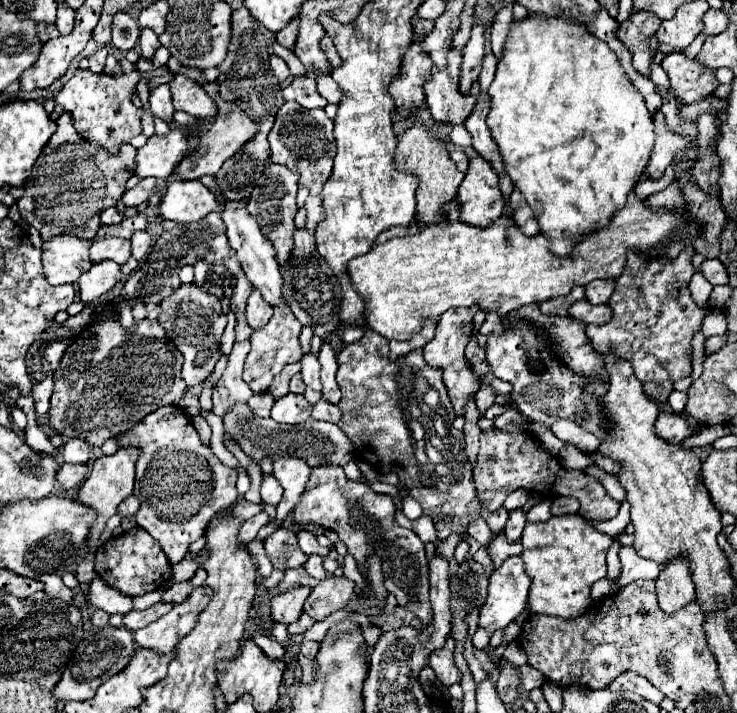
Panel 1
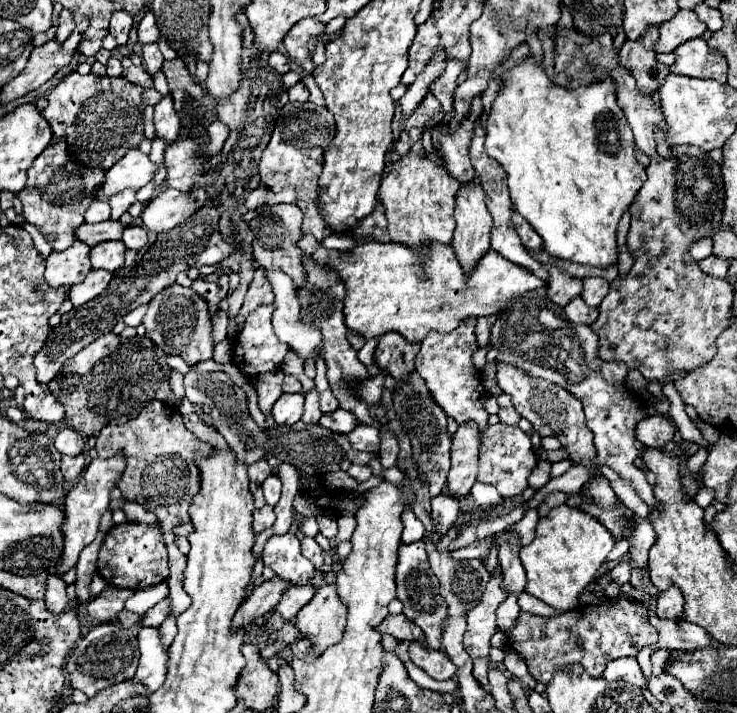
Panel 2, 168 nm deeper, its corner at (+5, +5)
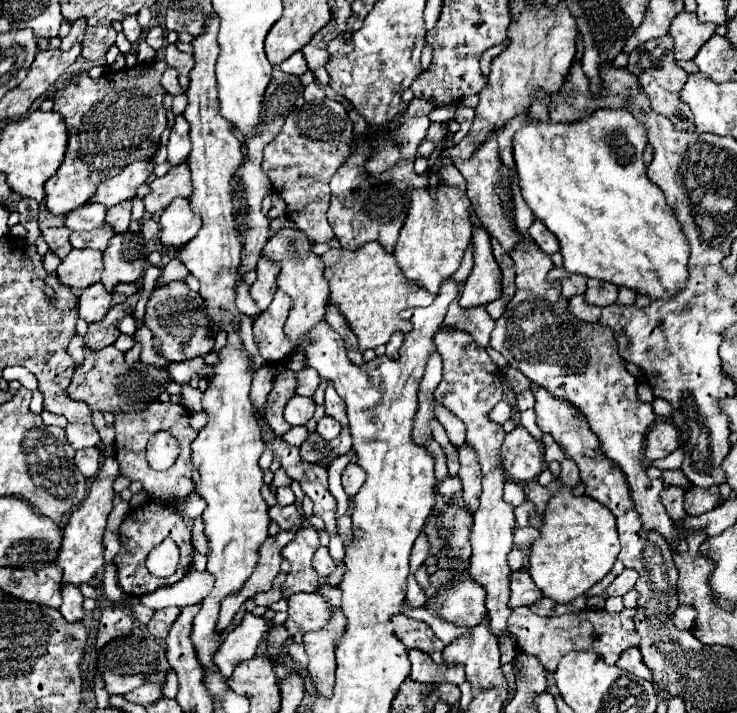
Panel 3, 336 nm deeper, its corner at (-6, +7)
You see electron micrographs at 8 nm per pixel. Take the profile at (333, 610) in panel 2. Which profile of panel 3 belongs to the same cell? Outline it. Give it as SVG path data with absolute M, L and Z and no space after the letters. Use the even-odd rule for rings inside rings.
M336 611L324 629L304 633L304 647L308 655L308 673L312 681L316 683L316 691L322 697L332 695L334 669L336 669L334 643L344 633L344 623L346 619L342 611Z

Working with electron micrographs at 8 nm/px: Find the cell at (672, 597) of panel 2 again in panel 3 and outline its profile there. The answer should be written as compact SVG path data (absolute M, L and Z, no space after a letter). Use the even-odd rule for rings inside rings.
M682 605L676 609L676 613L674 613L674 617L672 617L674 625L676 625L680 631L690 631L692 625L694 625L694 619L696 619L696 609L692 609L692 607L682 607Z

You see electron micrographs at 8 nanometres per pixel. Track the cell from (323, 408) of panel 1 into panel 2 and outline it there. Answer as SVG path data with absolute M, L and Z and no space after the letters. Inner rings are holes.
M337 409L335 413L329 413L329 415L321 415L319 423L335 433L349 433L357 427L355 415L349 411L343 411L343 409Z

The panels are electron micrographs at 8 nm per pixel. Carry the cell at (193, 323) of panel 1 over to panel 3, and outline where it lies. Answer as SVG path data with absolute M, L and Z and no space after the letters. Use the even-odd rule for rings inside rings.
M174 281L170 285L154 289L150 301L146 305L146 313L140 319L140 325L146 325L156 339L156 345L164 359L168 361L186 361L194 357L204 357L214 347L214 337L210 329L208 313L204 311L202 297L192 293L184 281Z

